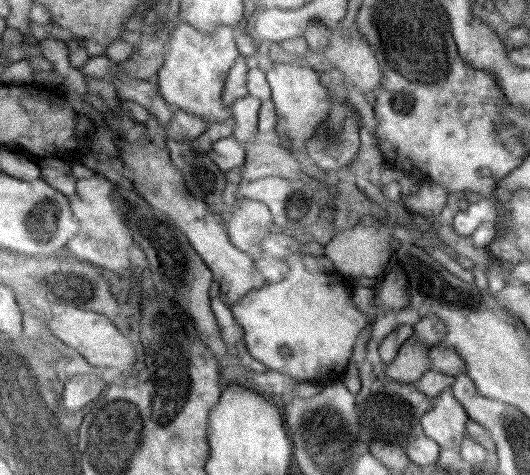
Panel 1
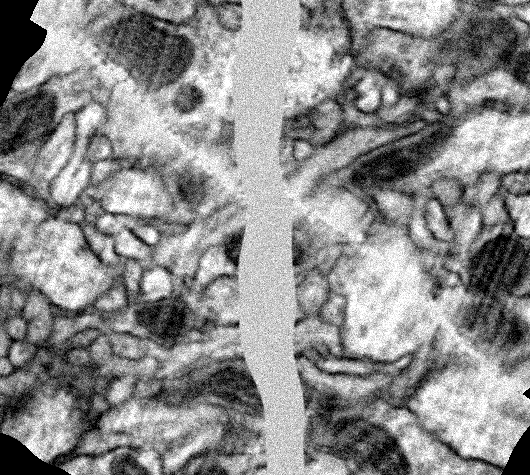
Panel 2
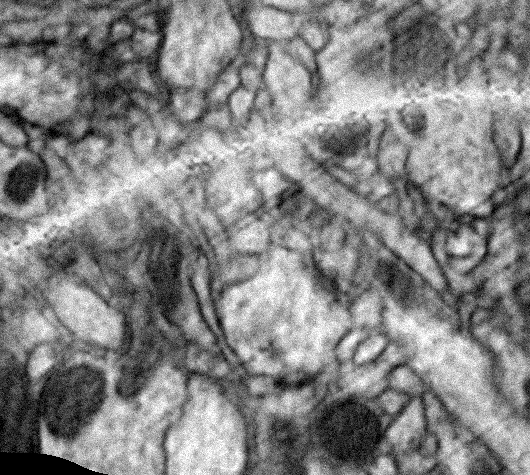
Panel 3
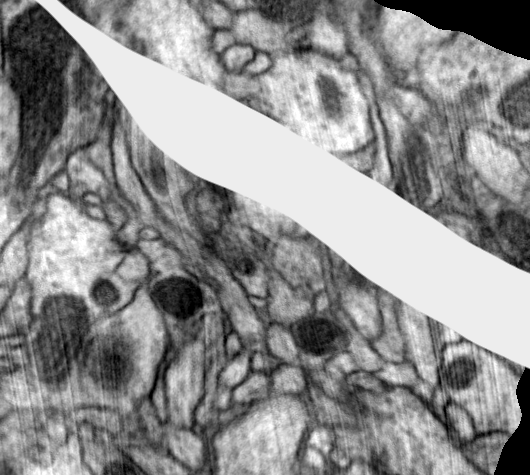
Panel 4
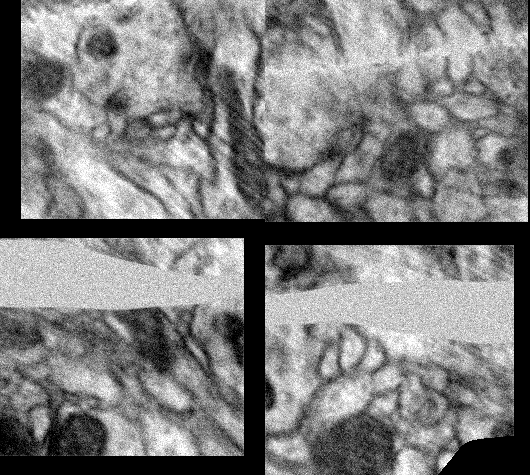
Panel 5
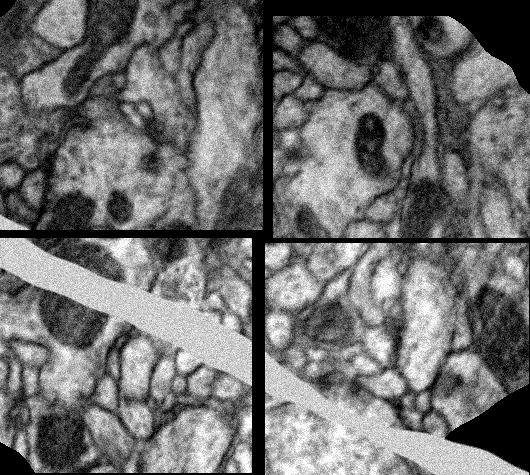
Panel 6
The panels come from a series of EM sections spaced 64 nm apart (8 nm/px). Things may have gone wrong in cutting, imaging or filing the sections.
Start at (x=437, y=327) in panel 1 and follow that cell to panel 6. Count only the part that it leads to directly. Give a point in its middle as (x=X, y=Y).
(x=279, y=59)

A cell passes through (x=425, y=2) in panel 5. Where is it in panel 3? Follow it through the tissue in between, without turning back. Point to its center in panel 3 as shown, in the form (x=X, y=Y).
(x=267, y=24)

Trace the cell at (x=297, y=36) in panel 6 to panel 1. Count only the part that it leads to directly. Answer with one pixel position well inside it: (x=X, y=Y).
(x=442, y=358)

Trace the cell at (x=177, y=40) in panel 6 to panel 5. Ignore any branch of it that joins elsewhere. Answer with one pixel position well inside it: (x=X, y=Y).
(x=189, y=186)

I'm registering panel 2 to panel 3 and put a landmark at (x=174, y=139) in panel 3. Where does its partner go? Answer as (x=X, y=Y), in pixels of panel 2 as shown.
(x=135, y=317)

